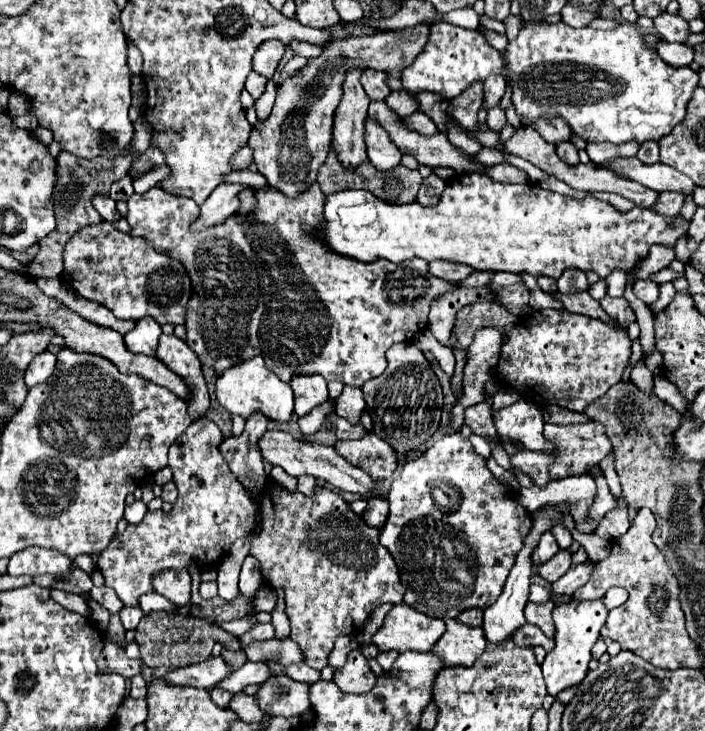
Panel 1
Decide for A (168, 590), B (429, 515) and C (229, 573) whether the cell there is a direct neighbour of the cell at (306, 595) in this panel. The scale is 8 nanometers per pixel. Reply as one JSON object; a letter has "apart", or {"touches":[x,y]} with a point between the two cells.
{"A":{"touches":[165,571]},"B":{"touches":[395,563]},"C":{"touches":[231,547]}}

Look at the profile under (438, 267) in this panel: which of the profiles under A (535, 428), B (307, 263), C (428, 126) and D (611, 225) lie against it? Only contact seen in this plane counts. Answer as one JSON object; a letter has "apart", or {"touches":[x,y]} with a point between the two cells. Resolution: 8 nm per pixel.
{"A":"apart","B":{"touches":[443,277]},"C":"apart","D":{"touches":[453,262]}}

